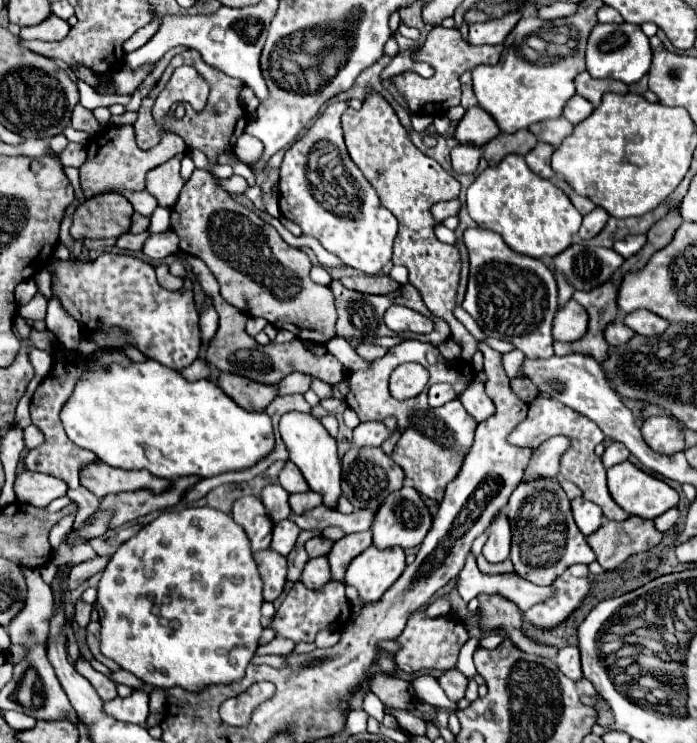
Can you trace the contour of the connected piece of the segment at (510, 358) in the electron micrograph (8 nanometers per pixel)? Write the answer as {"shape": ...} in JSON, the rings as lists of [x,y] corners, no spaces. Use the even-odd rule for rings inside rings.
{"shape":[[[518,349],[502,355],[502,363],[510,379],[521,376],[521,366],[525,355]]]}

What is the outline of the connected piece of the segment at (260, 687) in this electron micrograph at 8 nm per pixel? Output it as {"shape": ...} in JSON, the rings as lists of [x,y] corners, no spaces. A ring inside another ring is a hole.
{"shape":[[[260,682],[260,684],[252,684],[244,694],[226,700],[220,706],[222,722],[226,722],[230,726],[248,726],[252,712],[262,702],[272,698],[274,690],[276,690],[276,686],[272,686],[272,682]]]}

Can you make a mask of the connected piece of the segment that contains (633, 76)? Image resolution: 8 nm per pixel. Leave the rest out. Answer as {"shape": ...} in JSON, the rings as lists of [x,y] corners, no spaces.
{"shape":[[[596,24],[586,44],[586,70],[592,78],[614,78],[624,84],[634,84],[646,76],[652,60],[648,36],[634,24]]]}

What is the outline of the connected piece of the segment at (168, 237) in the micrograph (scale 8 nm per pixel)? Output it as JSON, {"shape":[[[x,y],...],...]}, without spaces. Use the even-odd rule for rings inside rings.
{"shape":[[[166,230],[166,232],[160,232],[160,234],[152,234],[146,242],[144,242],[144,254],[148,258],[154,258],[154,260],[162,260],[170,254],[176,254],[179,247],[179,237],[176,236],[176,232],[172,230]]]}

